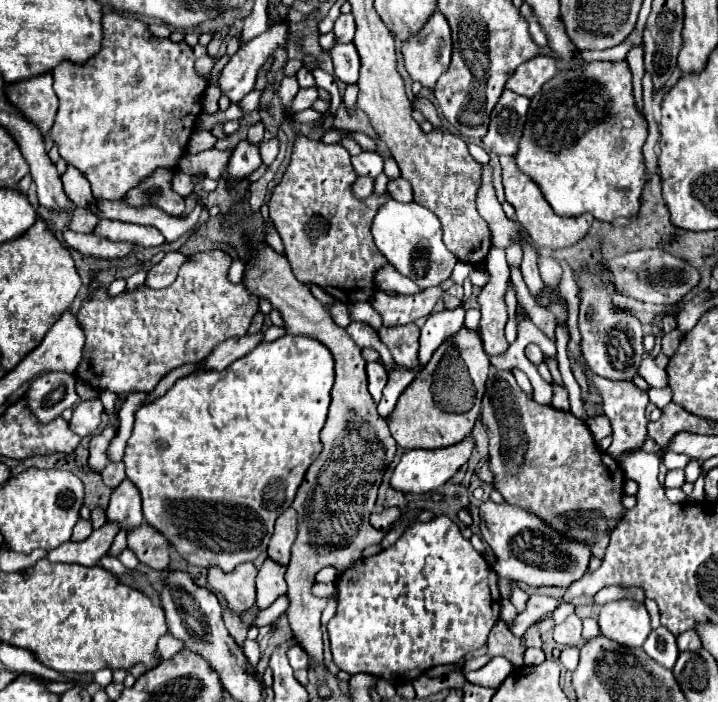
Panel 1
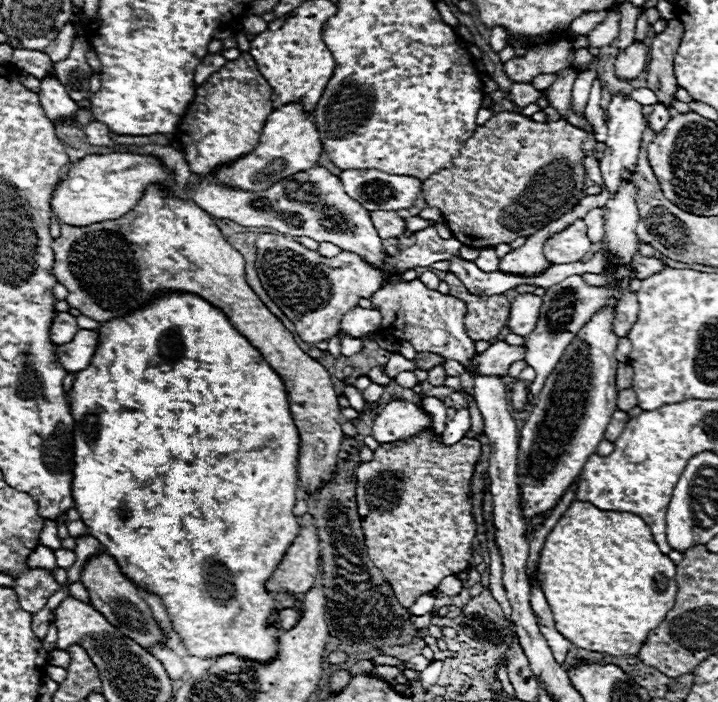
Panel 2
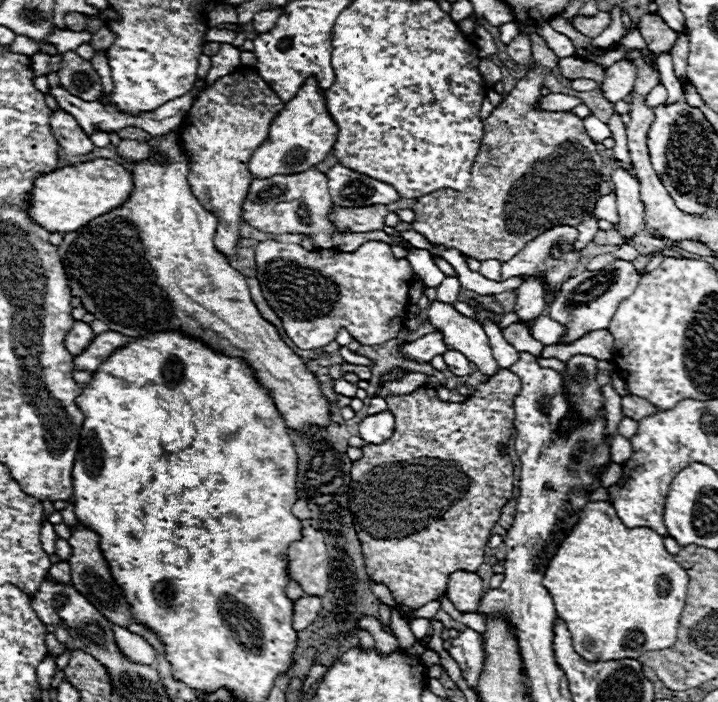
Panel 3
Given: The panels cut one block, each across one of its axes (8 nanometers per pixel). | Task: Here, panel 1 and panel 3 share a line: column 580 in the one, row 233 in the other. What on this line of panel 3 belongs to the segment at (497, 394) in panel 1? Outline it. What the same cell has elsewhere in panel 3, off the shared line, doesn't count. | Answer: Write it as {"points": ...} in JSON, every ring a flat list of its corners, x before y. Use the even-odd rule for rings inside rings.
{"points":[[518,24,518,28,520,28,520,32,530,32,530,38,532,38,532,58,534,58,534,66,528,66,528,72,526,72,526,76,522,78,522,80,518,80,518,84,516,84,516,88,498,104,498,108,494,108,492,110,492,114,484,120,484,124,486,124,486,128,484,128,484,136,482,136,482,146,480,146,480,152,478,152,478,156,476,156,476,164,472,166,472,172,470,172,470,182,468,182,468,186,462,190,462,192,458,192,458,190,450,190,450,188,444,188,444,190,436,190,436,192,432,192,432,194,428,194,428,196,422,196,422,198,418,198,416,200,416,204,414,204,414,212,416,212,416,220,412,222,412,228,416,230,416,232,420,232,422,236,426,236,430,242,434,242,434,244,444,244,444,246,450,246,450,248,456,248,458,252,462,252,464,256,470,256,470,258,476,258,476,260,480,260,480,262,484,262,484,260,490,260,490,258,496,258,496,260,500,260,500,262,506,262,506,260,510,260,520,248,524,248,524,244,526,242,530,242,530,240,534,240,536,236,540,236,542,232,546,232,546,230,550,230,550,228,554,228,554,226,576,226,576,224,580,224,584,218,586,218,586,214,590,214,592,212,592,208,596,206,596,200,600,198,600,192,598,192,598,184,602,182,602,176,600,176,600,168,602,168,602,156,598,154,598,150,596,150,596,142,586,134,586,130,584,130,584,126,582,126,582,120,578,118,578,116,572,116,572,114,568,114,568,112,542,112,542,110,536,110,534,108,534,102,540,98,540,88,542,88,542,82,544,82,544,78,556,68,556,64,558,64,558,56,546,46,546,42,544,42,544,38,542,36,538,36,536,34,536,28,534,26,524,26,524,24]]}

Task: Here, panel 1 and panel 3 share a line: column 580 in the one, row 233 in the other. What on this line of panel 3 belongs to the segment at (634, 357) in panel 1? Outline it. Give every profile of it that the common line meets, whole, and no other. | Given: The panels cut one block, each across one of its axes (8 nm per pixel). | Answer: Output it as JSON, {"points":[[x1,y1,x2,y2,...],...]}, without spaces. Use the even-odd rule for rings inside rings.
{"points":[[312,168,300,174,278,174,268,180,252,180,242,204,242,220,260,232,304,234,312,238,318,248,332,248,332,234,338,232,328,218,332,208,334,202,328,194,328,178,324,172]]}

